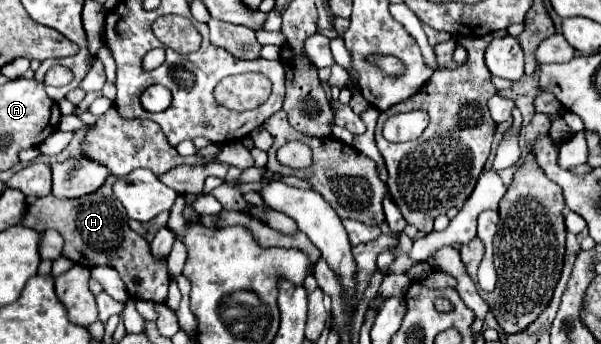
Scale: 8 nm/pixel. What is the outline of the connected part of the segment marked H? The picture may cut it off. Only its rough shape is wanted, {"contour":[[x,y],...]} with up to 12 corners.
{"contour":[[100,190],[52,194],[22,224],[58,230],[64,258],[110,266],[132,300],[162,304],[166,262],[130,230],[126,210]]}

